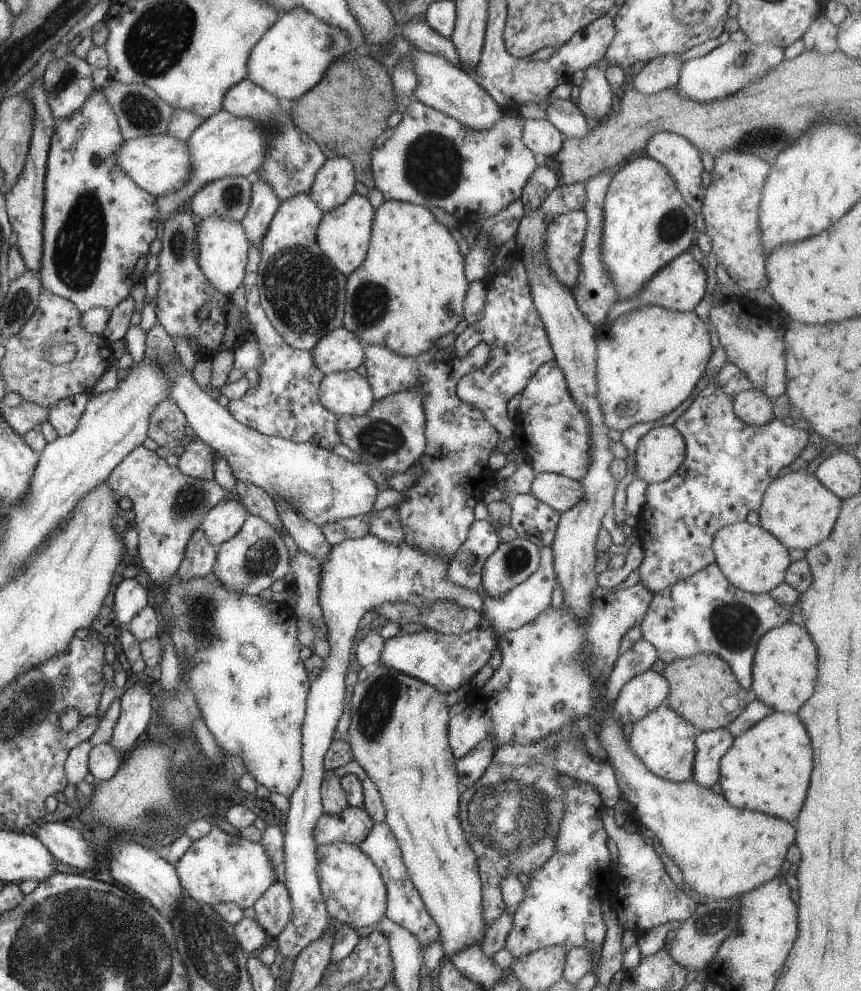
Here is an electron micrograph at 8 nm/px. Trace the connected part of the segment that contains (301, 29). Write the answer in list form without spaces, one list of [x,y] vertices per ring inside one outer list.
[[[298,4],[285,12],[252,48],[248,56],[247,78],[288,104],[316,86],[324,78],[328,66],[352,49],[354,46],[346,38],[344,30],[330,26]]]

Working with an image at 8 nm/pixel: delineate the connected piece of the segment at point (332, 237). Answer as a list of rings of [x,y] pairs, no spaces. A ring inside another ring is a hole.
[[[354,192],[342,206],[336,206],[336,208],[332,208],[332,210],[328,210],[326,214],[323,214],[320,224],[318,224],[316,240],[320,250],[346,276],[352,274],[366,258],[374,214],[376,214],[376,210],[374,210],[368,198]]]

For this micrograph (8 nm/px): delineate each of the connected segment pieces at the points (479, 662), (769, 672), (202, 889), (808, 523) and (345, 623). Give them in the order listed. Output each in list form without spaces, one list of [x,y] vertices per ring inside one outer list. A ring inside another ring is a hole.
[[[485,624],[460,635],[447,635],[432,629],[414,633],[400,632],[385,642],[379,664],[426,682],[445,694],[460,686],[472,687],[474,676],[488,664],[490,656],[498,647],[494,630]]]
[[[798,619],[785,622],[760,638],[752,665],[750,689],[756,698],[775,711],[797,714],[814,692],[818,672],[816,662],[818,662],[816,646],[808,632],[800,626]]]
[[[218,826],[190,844],[184,856],[175,864],[184,891],[204,904],[236,902],[240,908],[250,908],[274,882],[278,881],[270,856],[258,842],[232,836]]]
[[[800,470],[772,481],[764,493],[760,508],[760,526],[782,542],[788,550],[808,550],[822,542],[834,528],[843,500],[832,494],[815,474]]]
[[[368,533],[358,539],[344,540],[336,546],[331,546],[328,558],[321,565],[319,601],[324,622],[327,624],[326,639],[330,643],[330,654],[323,659],[322,674],[311,682],[308,691],[306,714],[302,722],[303,773],[298,788],[288,797],[289,810],[284,834],[286,878],[283,883],[288,888],[292,900],[292,918],[276,937],[278,949],[284,958],[294,961],[300,951],[318,940],[333,922],[320,890],[320,880],[316,872],[317,844],[314,842],[312,830],[324,813],[321,801],[321,784],[325,775],[324,755],[336,739],[335,730],[344,710],[346,672],[352,656],[352,640],[359,629],[358,622],[366,612],[378,608],[385,602],[413,604],[418,608],[426,608],[434,602],[446,600],[456,602],[462,608],[481,612],[482,596],[476,590],[458,586],[452,580],[448,580],[450,562],[450,557],[427,553],[416,546],[409,546],[406,541],[390,544]]]

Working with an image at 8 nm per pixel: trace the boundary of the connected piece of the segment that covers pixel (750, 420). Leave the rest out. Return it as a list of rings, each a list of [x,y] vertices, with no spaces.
[[[756,389],[741,391],[733,398],[736,416],[748,426],[766,426],[776,418],[774,401]]]

